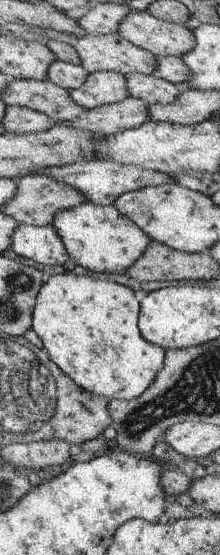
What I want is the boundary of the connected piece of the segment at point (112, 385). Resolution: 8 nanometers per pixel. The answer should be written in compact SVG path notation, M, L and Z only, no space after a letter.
M57 274L39 288L32 312L31 328L40 337L50 360L63 370L78 386L93 395L129 401L138 398L150 386L164 366L165 350L148 342L139 331L141 306L134 291L110 280L88 275Z

